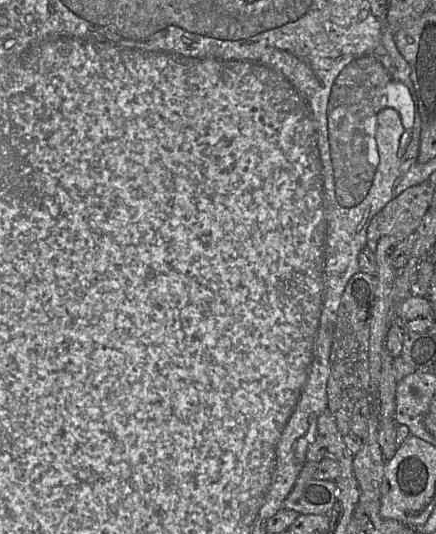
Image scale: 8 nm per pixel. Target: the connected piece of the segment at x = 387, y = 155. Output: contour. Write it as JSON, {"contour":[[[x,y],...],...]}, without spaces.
{"contour":[[[384,108],[377,115],[376,142],[383,165],[395,161],[404,127],[400,114],[393,108]]]}

